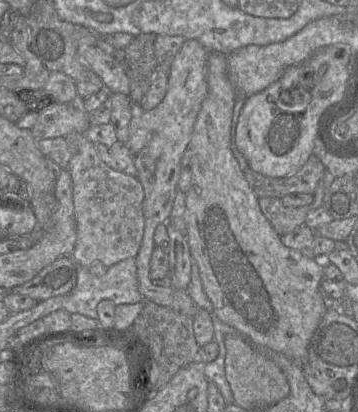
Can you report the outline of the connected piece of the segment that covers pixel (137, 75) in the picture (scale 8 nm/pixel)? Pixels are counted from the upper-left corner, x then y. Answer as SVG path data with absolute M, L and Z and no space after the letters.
M154 34L137 35L128 46L117 49L114 55L129 79L128 96L134 107L141 105L158 68L155 39Z

